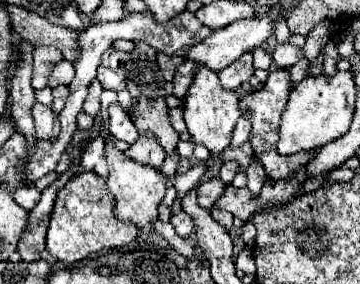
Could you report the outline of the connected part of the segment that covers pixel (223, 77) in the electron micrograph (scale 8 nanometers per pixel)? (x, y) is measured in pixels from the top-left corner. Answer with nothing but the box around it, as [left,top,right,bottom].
[219,53,253,91]

